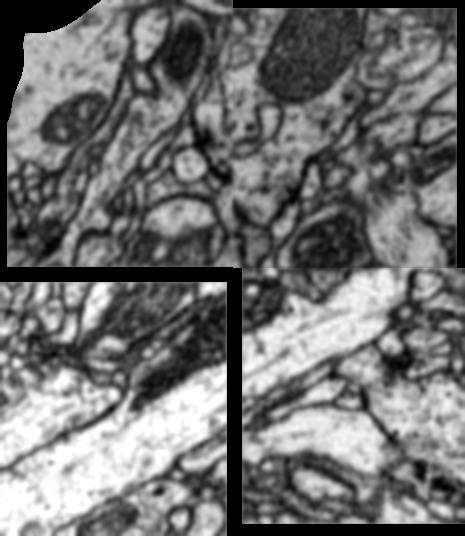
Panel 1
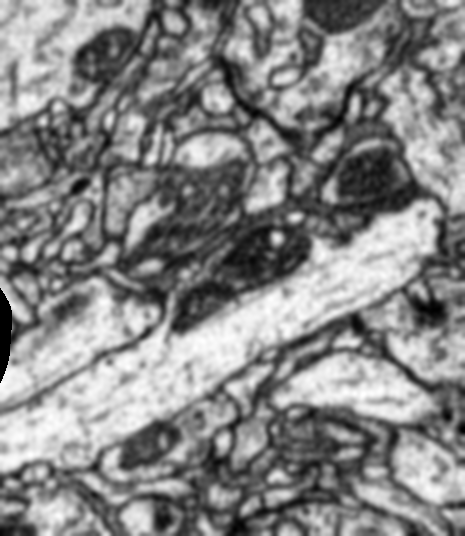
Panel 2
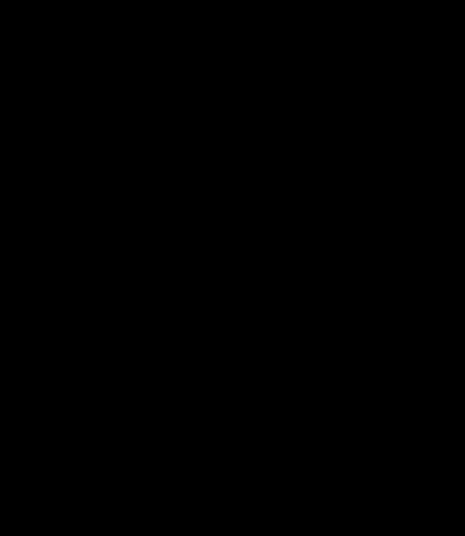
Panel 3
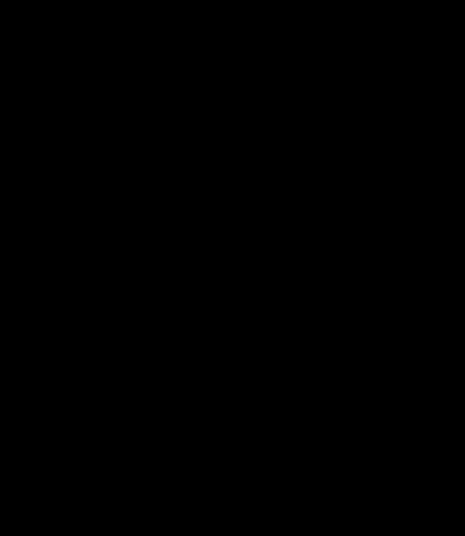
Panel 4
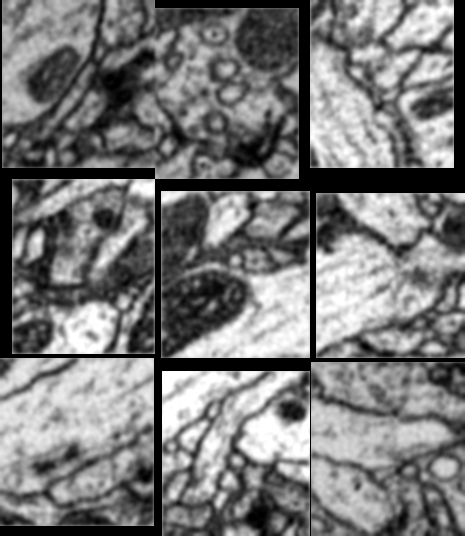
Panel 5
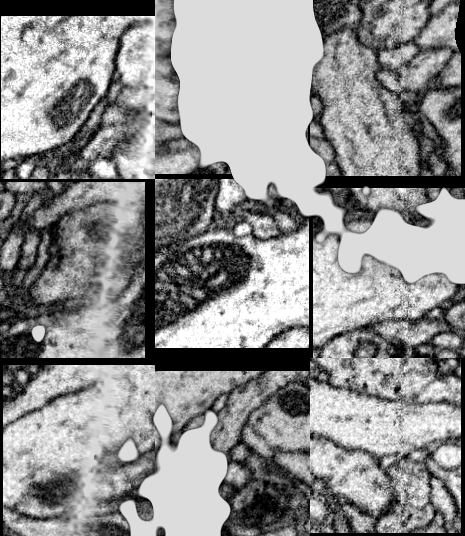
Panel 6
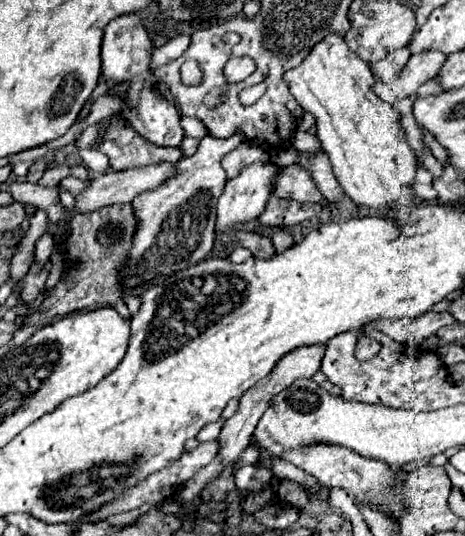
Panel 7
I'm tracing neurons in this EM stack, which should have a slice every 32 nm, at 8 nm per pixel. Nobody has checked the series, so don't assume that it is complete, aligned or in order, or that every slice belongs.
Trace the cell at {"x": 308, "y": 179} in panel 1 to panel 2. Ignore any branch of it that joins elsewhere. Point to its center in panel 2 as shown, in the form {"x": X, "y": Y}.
{"x": 355, "y": 102}

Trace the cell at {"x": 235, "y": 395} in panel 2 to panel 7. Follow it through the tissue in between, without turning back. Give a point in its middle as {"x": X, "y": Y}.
{"x": 211, "y": 433}

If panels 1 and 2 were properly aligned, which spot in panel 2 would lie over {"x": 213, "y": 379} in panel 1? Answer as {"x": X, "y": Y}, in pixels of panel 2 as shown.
{"x": 254, "y": 302}

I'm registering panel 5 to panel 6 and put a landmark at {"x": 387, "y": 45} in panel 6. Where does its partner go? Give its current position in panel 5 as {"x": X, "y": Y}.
{"x": 360, "y": 42}

